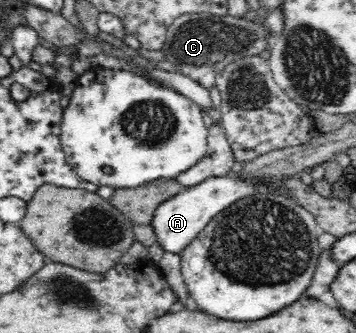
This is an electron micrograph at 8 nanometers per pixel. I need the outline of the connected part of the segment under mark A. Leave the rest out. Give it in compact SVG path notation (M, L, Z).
M228 173L222 177L208 177L200 184L184 188L174 197L163 201L154 212L151 226L154 227L156 238L164 252L180 254L223 209L242 198L262 192L282 192L281 183L282 181L267 181L259 177L241 177L236 174L232 176Z

